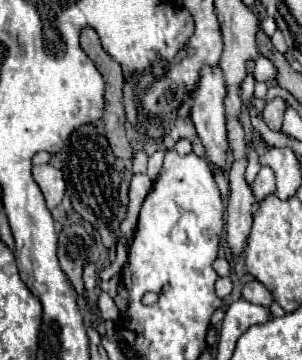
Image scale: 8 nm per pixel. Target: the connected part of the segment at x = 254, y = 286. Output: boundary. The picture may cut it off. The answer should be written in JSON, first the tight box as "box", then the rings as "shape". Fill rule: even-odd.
{"box":[243,280,273,308],"shape":[[[251,280],[251,282],[247,282],[243,286],[243,298],[247,302],[253,302],[253,304],[259,304],[259,306],[265,306],[265,308],[273,302],[271,292],[261,282],[257,282],[257,280]]]}

